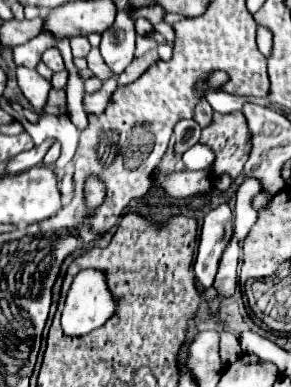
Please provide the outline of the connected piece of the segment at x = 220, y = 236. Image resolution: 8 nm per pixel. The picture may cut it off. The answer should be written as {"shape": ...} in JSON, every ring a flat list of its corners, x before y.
{"shape":[[228,202,210,209,210,212,204,216,200,246,194,262,194,272,202,286,212,286,214,282,222,252,226,250,234,234,233,221,232,208]]}

